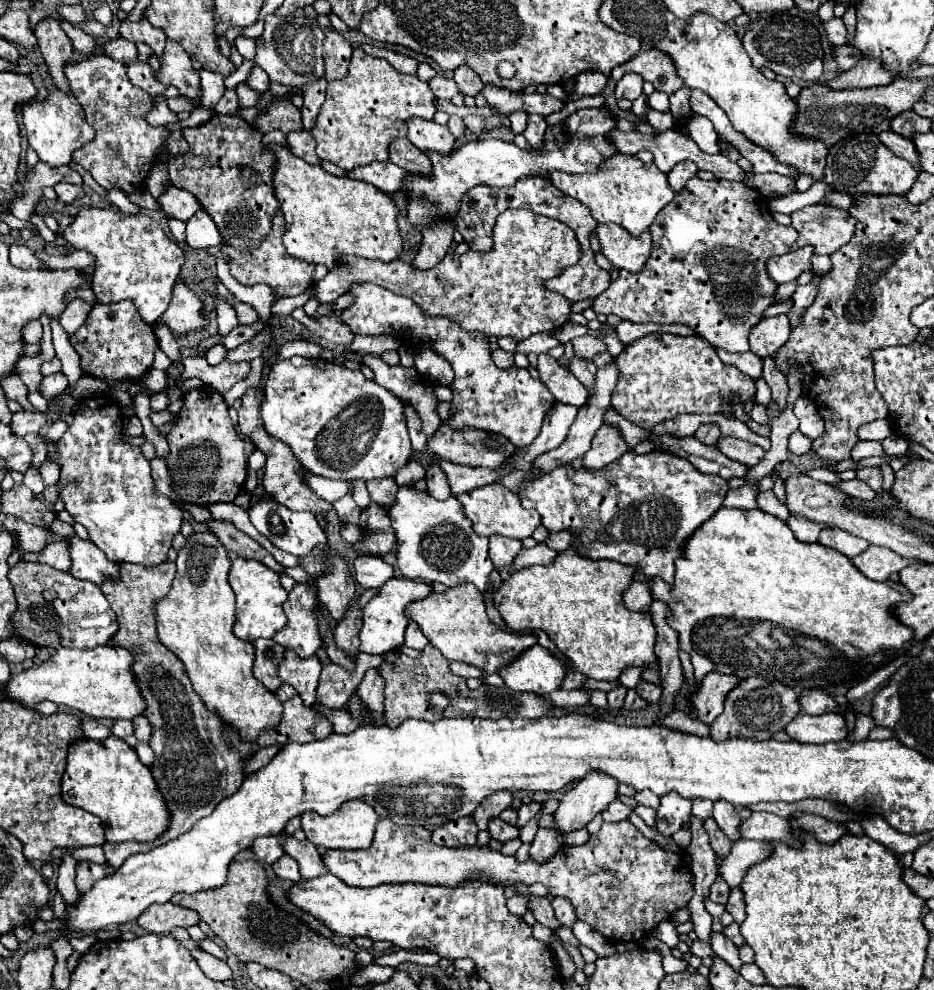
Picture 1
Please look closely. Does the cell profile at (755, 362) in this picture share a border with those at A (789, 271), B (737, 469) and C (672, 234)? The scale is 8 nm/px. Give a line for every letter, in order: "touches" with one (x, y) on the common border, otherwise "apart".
A: apart
B: apart
C: touches (731, 352)

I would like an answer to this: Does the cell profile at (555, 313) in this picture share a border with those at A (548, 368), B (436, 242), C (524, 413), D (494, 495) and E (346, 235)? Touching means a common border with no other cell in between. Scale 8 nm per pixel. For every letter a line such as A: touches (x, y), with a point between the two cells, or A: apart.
A: apart
B: touches (427, 268)
C: touches (419, 306)
D: apart
E: touches (363, 258)

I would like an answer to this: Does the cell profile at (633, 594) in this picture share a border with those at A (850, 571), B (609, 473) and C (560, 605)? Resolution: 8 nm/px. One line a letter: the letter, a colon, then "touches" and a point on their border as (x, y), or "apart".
A: touches (650, 591)
B: touches (642, 582)
C: touches (626, 604)

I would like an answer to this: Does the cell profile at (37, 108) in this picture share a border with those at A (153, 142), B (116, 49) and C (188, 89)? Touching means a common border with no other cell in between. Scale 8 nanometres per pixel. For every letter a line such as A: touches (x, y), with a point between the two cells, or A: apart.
A: touches (86, 121)
B: apart
C: apart

